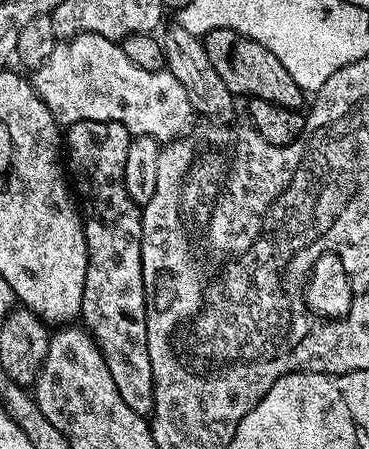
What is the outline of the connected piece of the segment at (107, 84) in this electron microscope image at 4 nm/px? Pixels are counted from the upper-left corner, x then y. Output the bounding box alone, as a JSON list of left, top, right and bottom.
[30,32,180,135]

